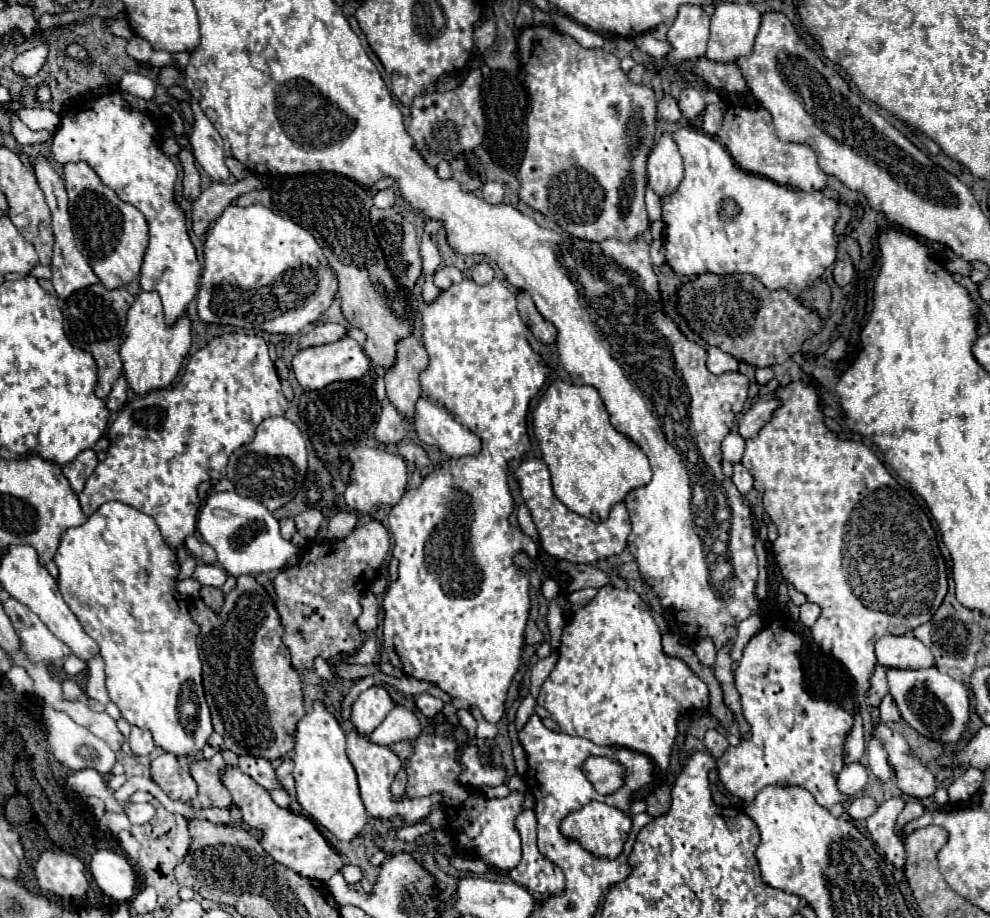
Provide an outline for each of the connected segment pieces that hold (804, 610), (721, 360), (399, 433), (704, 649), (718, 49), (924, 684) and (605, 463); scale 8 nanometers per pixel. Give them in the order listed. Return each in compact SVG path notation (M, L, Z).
M805 603L805 605L801 605L801 623L805 625L805 627L811 627L817 619L819 619L819 615L821 615L821 607L819 605L815 605L815 603Z
M709 347L707 353L709 353L707 367L709 367L711 373L721 375L721 373L727 373L727 371L737 371L737 367L739 367L737 357L733 357L733 355L729 355L729 353L723 353L723 351L717 349L717 347Z
M385 401L381 417L379 417L377 427L375 427L375 439L379 443L385 443L385 445L401 443L405 433L407 433L405 419L401 417L401 413L389 401Z
M705 637L705 639L699 639L697 643L695 643L695 653L697 653L697 657L699 657L699 661L703 663L703 665L713 665L715 663L715 655L717 655L717 649L715 649L715 645L713 645L713 641L709 639L709 637Z
M719 1L711 15L711 39L707 59L735 63L737 57L749 55L759 31L761 13L751 3Z
M937 667L905 671L887 669L889 691L901 711L901 717L923 737L939 741L941 745L955 745L963 739L969 723L969 691L963 681L941 673Z
M563 381L551 383L551 387L545 391L541 397L539 405L533 411L533 427L535 427L535 437L539 441L543 461L549 467L551 481L553 481L553 491L561 503L565 503L571 511L589 517L591 521L607 521L609 511L613 505L621 503L629 491L645 487L651 481L651 467L649 459L641 451L641 447L619 433L611 423L609 423L609 413L597 393L595 387L589 385L569 385Z

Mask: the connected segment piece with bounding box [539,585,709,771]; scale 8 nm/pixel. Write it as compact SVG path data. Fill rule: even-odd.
M606 585L597 597L579 609L571 623L563 631L559 647L559 661L541 685L539 703L549 711L551 719L567 735L585 737L597 745L617 745L653 759L653 763L665 771L673 753L675 739L679 735L677 721L685 711L703 711L709 707L709 687L677 657L669 657L661 645L661 631L651 617L647 605L635 603L635 599L623 601L621 589Z

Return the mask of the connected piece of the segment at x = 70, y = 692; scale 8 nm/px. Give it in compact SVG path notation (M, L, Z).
M63 681L61 687L63 687L63 697L67 701L77 701L81 697L81 689L79 689L79 685L75 681Z

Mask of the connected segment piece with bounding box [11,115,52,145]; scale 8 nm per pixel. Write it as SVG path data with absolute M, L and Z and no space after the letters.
M17 115L11 117L11 127L13 127L13 137L17 139L19 145L43 145L47 139L52 137L47 130L31 131L27 125L21 123Z

